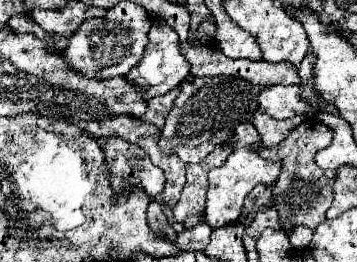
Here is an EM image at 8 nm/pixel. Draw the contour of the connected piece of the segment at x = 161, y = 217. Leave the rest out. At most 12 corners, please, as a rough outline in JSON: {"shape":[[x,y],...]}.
{"shape":[[158,201],[148,205],[148,225],[164,241],[176,239],[176,231]]}

